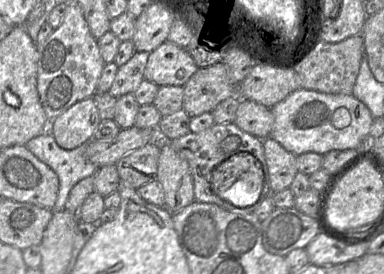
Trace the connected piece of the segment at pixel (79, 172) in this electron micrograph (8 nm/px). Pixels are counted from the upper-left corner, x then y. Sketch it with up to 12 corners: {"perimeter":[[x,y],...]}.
{"perimeter":[[50,131],[25,145],[58,176],[53,212],[65,209],[73,186],[99,169],[87,144],[65,150]]}

